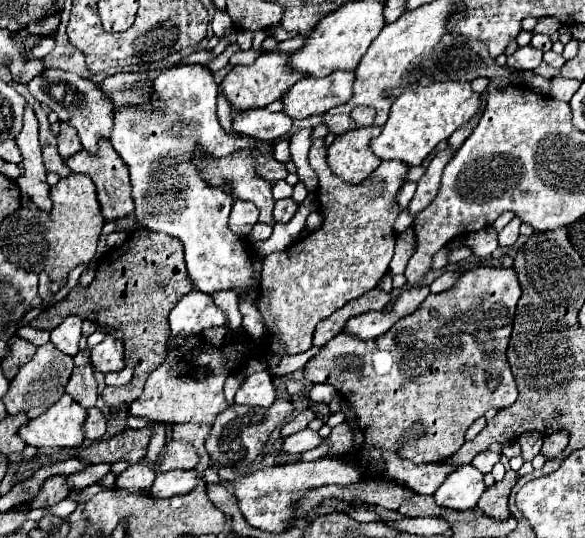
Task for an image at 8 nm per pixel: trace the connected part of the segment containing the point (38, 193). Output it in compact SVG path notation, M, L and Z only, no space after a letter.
M28 104L24 108L24 124L22 124L20 136L16 136L16 144L22 152L22 168L24 168L24 172L16 180L18 188L24 194L28 194L38 208L50 210L52 208L52 202L48 196L50 186L46 182L46 170L42 164L42 154L38 144L38 122Z

